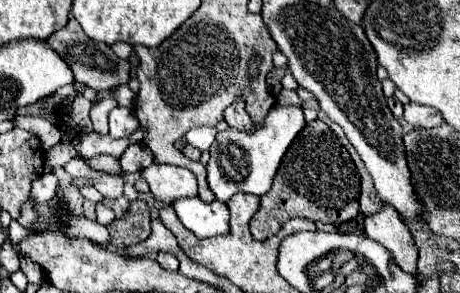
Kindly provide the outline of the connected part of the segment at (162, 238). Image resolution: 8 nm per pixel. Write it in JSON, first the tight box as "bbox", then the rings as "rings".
{"bbox":[128,220,174,256],"rings":[[[154,220],[152,222],[152,234],[148,236],[148,240],[144,240],[144,244],[136,244],[128,248],[128,256],[142,256],[142,254],[150,254],[150,252],[170,252],[174,248],[174,234],[160,222]]]}

